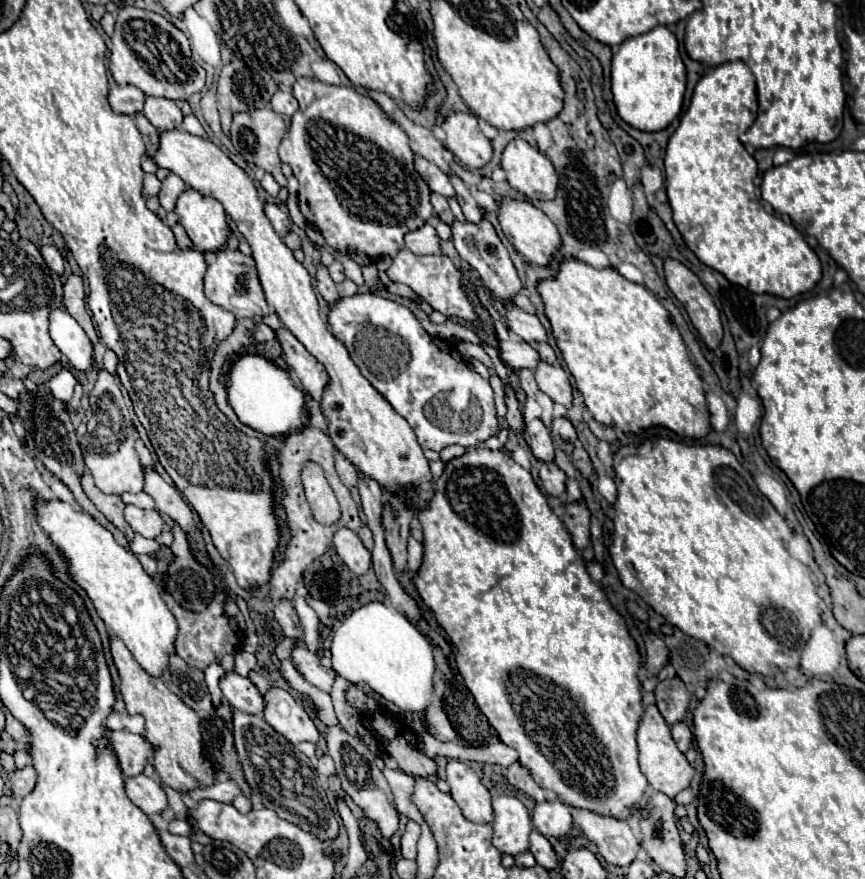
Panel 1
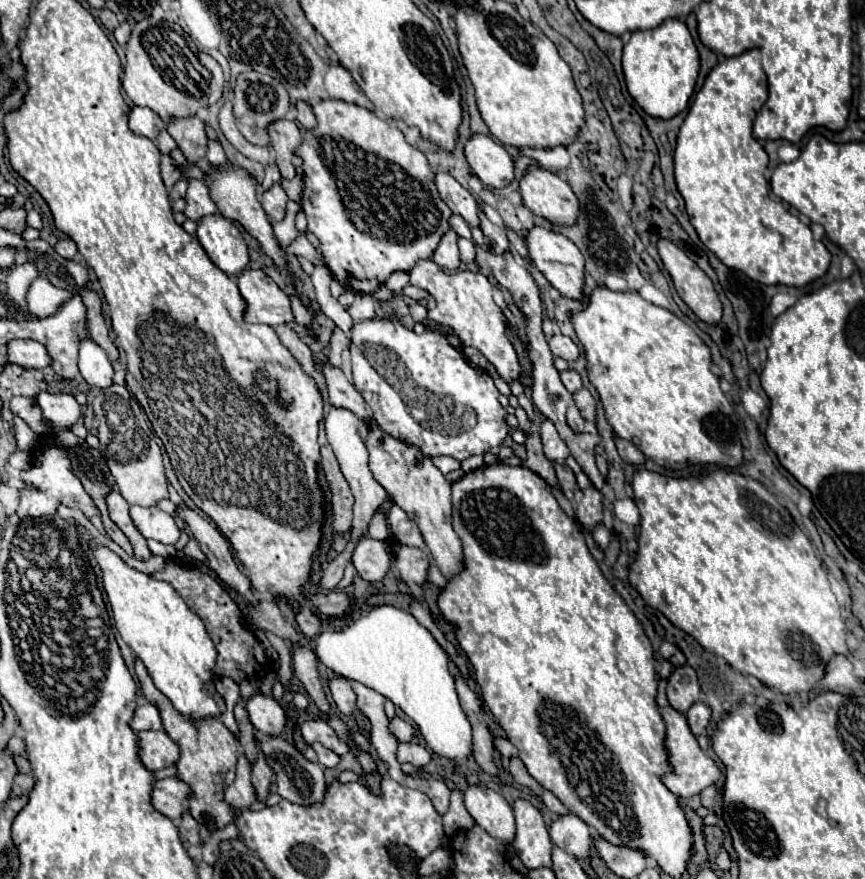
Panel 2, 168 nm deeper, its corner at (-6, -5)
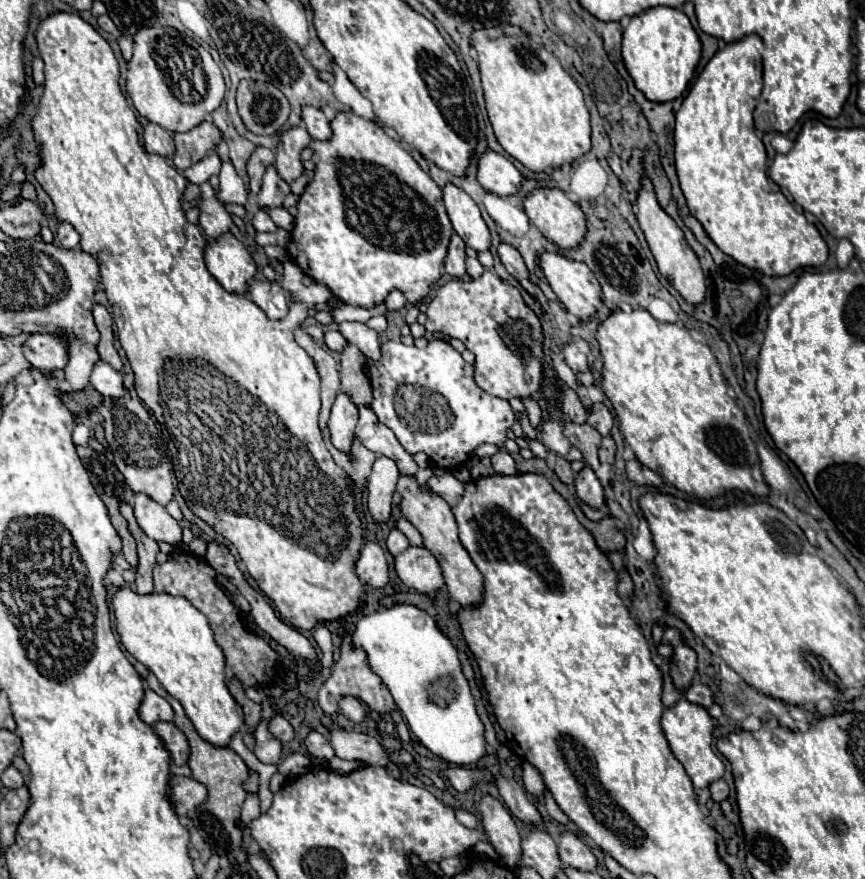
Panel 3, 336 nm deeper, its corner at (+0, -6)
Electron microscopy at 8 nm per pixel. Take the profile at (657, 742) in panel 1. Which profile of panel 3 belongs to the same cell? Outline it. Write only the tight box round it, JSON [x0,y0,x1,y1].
[663,697,725,789]

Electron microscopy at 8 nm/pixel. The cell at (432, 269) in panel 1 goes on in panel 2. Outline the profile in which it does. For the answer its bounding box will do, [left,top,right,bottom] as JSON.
[409,260,521,380]

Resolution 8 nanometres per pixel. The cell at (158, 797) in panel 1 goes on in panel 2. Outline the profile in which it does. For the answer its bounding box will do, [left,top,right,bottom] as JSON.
[151,778,191,820]

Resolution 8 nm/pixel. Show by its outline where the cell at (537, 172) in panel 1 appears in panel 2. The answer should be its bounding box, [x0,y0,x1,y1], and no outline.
[519,164,579,226]

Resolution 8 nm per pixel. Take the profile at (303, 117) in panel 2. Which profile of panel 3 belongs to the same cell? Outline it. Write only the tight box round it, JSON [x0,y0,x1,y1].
[303,107,331,141]

